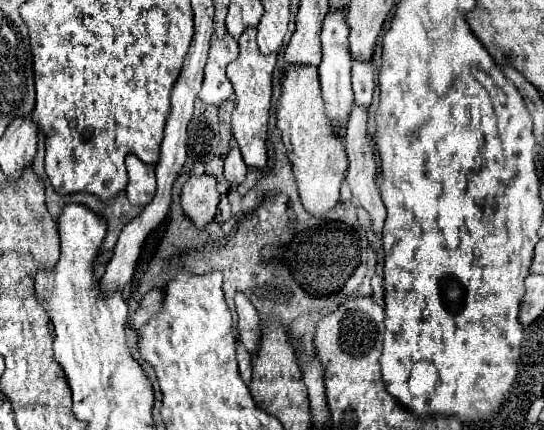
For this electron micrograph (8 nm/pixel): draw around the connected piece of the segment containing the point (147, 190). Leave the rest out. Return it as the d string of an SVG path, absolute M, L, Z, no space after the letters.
M127 155L125 167L129 173L129 183L125 187L129 201L133 205L147 205L155 197L155 169L135 155Z

